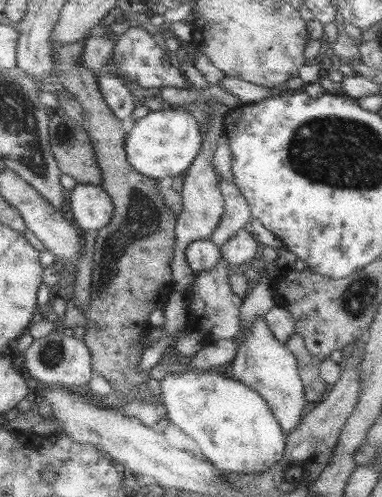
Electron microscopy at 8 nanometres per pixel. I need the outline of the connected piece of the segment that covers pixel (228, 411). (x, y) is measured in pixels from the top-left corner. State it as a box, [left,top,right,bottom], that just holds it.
[160,370,288,474]

